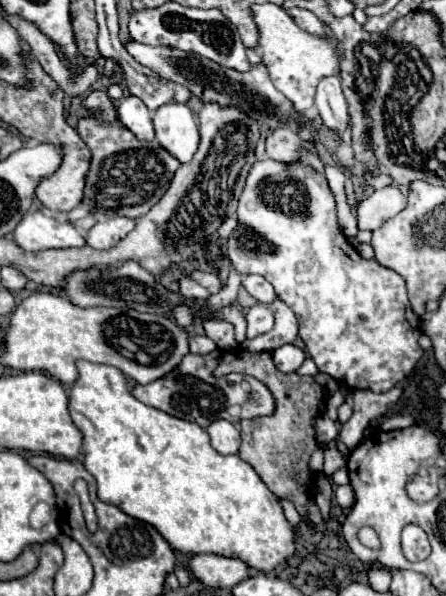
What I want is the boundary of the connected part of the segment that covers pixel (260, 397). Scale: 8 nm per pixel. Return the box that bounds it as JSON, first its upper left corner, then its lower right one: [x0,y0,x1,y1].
[133,350,275,428]

